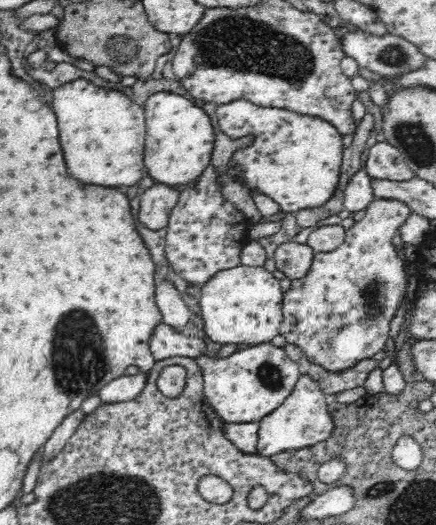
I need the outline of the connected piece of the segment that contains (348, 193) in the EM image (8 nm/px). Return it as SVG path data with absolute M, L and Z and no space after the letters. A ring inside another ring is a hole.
M365 169L357 170L348 179L344 191L344 206L346 210L353 213L366 209L376 199L374 187L372 187L373 178Z

